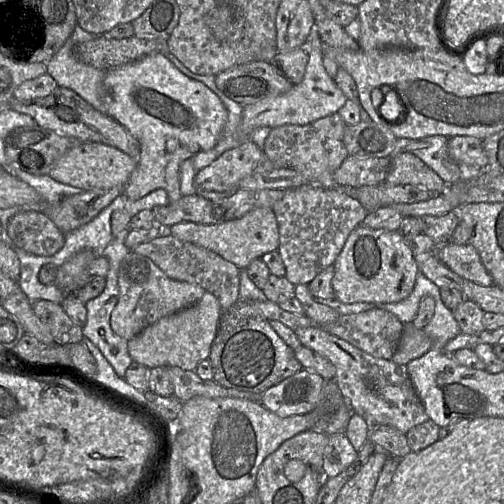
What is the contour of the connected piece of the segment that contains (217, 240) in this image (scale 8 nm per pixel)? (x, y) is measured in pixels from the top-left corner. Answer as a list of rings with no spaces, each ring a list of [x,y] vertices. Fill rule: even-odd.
[[[265,207],[253,209],[241,218],[217,224],[178,223],[169,228],[161,228],[161,236],[173,236],[213,251],[236,265],[240,270],[245,270],[254,259],[261,258],[268,252],[277,251],[279,246],[279,229],[276,217],[271,209]]]

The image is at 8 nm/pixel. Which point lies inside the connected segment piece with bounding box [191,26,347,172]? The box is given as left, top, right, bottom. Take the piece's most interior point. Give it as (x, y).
(316, 96)

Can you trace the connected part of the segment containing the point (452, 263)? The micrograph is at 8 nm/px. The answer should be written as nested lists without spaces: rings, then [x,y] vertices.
[[[448,242],[437,247],[435,245],[435,256],[448,269],[462,278],[483,287],[493,285],[491,276],[471,244],[456,245]]]

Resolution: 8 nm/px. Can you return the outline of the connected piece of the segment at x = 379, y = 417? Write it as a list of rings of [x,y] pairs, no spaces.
[[[319,326],[293,331],[303,346],[317,352],[333,364],[336,369],[335,381],[353,414],[363,417],[371,428],[386,425],[406,434],[414,426],[430,419],[412,385],[405,365],[375,358],[327,333]]]

